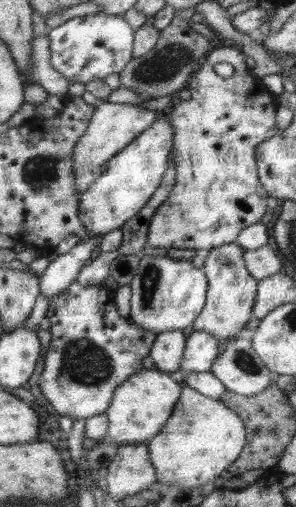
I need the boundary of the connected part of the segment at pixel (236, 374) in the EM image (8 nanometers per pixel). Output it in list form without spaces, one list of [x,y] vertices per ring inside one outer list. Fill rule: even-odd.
[[[244,331],[230,341],[212,364],[212,372],[225,388],[240,395],[262,393],[278,374],[270,371],[251,346],[252,331]]]

